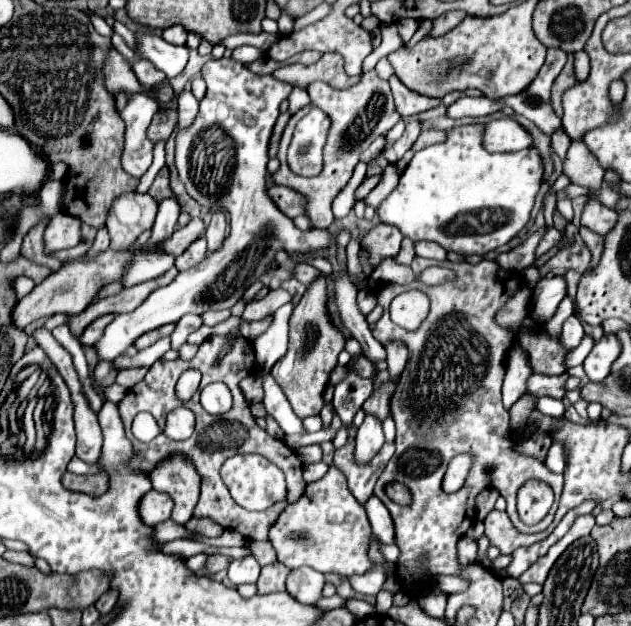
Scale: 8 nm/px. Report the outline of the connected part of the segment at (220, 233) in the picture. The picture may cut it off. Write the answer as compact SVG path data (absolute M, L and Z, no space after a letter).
M217 211L205 231L205 239L207 239L207 251L219 251L223 247L223 239L225 239L225 229L227 229L227 219L223 211Z

